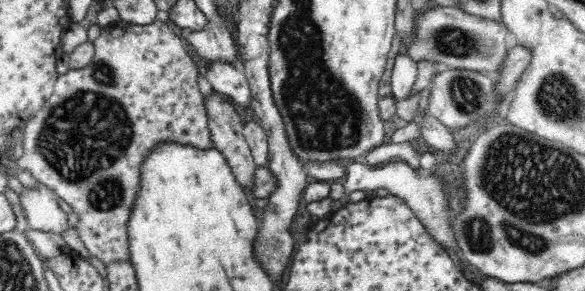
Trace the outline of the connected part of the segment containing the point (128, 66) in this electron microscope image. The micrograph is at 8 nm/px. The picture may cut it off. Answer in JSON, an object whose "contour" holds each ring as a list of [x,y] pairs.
{"contour":[[[155,20],[149,25],[134,25],[124,21],[116,22],[114,25],[106,26],[100,35],[93,41],[95,54],[92,61],[82,69],[71,69],[67,73],[60,74],[54,85],[54,91],[46,102],[37,109],[28,121],[24,123],[23,131],[23,153],[17,164],[20,168],[28,169],[39,182],[56,190],[56,193],[72,207],[72,211],[78,215],[76,225],[78,234],[89,253],[98,257],[104,265],[110,263],[131,263],[129,221],[133,215],[134,205],[137,203],[142,187],[142,165],[146,157],[156,149],[160,143],[176,143],[176,145],[190,145],[198,151],[206,151],[213,147],[212,132],[209,128],[209,119],[205,106],[205,99],[198,87],[198,67],[194,64],[182,39],[168,27],[166,22]]]}

